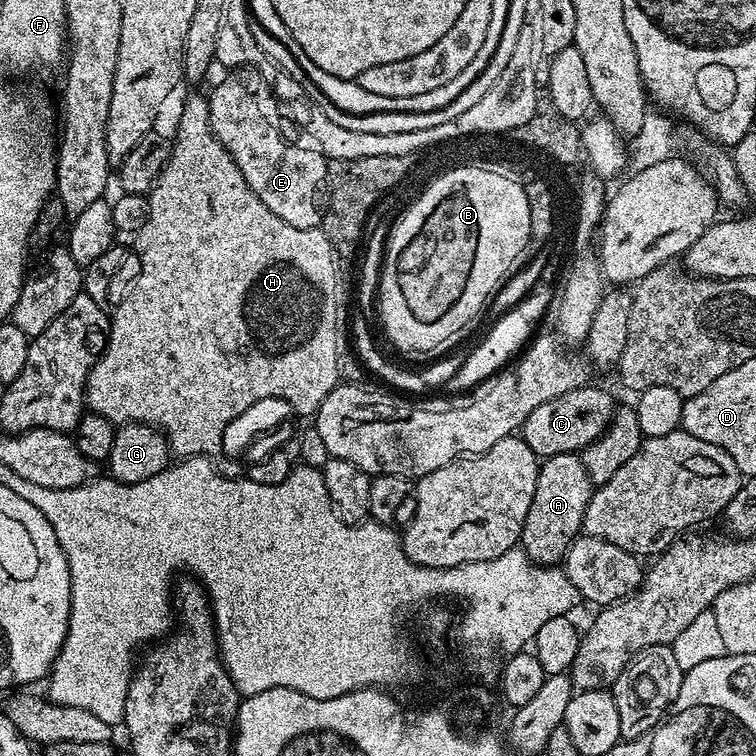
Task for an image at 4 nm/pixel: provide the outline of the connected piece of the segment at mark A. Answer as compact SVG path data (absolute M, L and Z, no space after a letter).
M577 453L543 457L538 470L538 482L534 486L534 502L530 502L519 542L519 547L523 548L533 564L556 566L563 561L572 541L581 535L584 511L593 491L590 474L586 474L586 466L582 466Z

